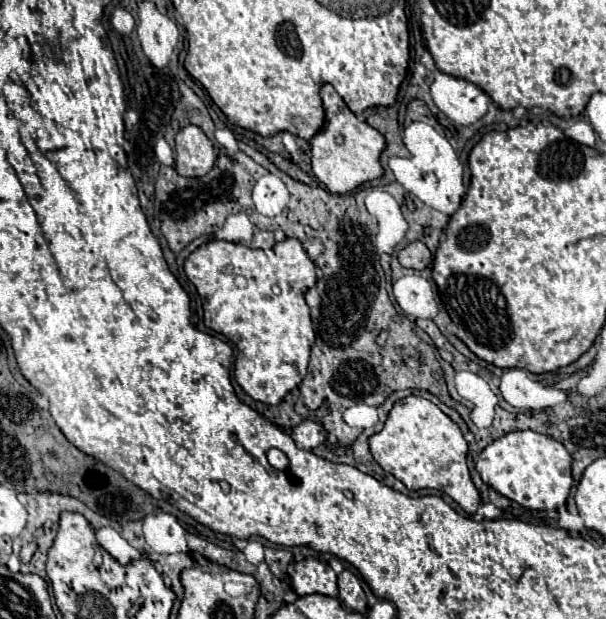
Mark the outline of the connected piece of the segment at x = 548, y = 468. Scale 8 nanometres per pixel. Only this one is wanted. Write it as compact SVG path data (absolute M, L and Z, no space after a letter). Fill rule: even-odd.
M513 431L487 445L475 465L483 483L527 509L557 509L571 489L571 455L563 443L535 431Z

